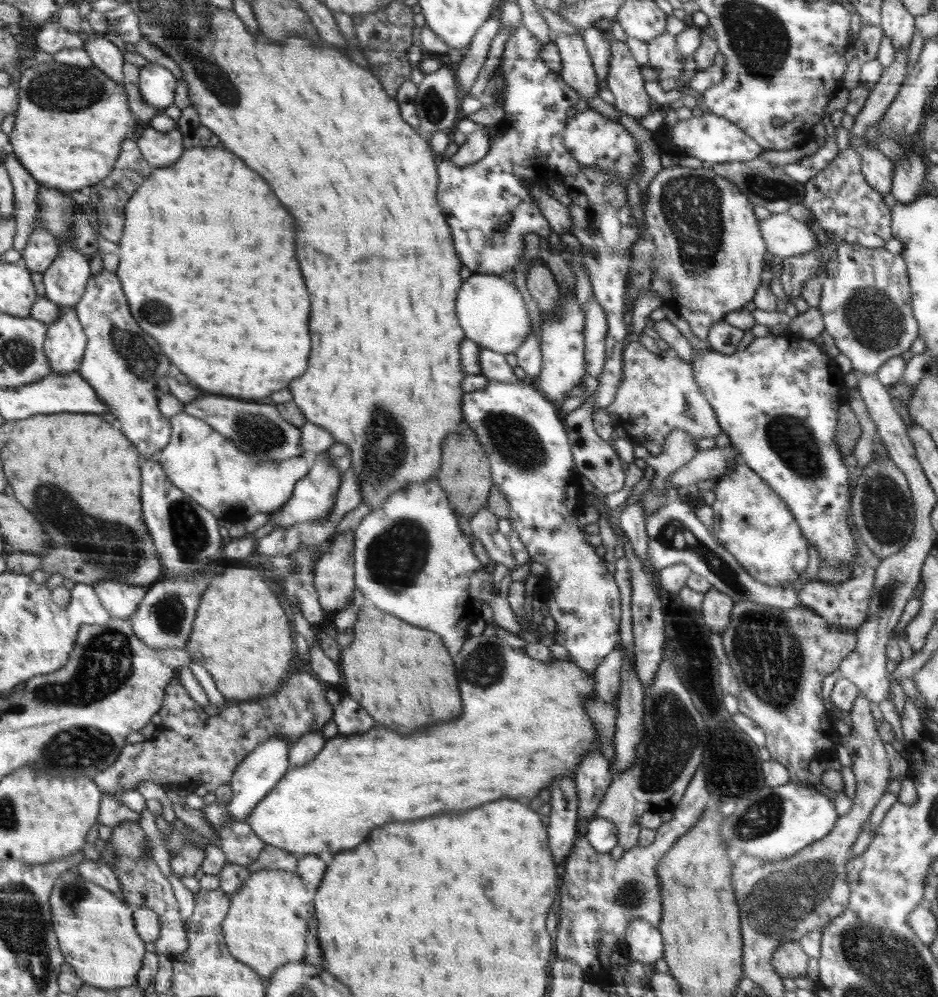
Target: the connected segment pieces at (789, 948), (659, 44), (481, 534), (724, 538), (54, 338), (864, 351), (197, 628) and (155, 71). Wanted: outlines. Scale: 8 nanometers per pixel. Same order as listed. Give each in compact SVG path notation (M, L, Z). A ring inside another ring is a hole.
M785 942L774 951L771 963L782 979L794 980L807 974L808 958L799 942Z
M662 33L648 42L649 65L657 72L658 81L676 79L683 70L683 60L677 51L676 36Z
M486 505L469 519L469 523L473 536L480 540L480 544L494 563L505 564L512 572L518 566L515 565L508 536L498 530L498 519L499 517Z
M739 461L733 472L724 472L720 475L719 483L713 491L715 500L711 507L714 511L714 532L718 538L717 542L732 554L752 578L766 586L780 586L796 581L800 574L804 573L808 564L809 544L803 537L795 516L767 482Z
M66 306L47 331L45 353L52 366L52 375L66 375L78 371L82 354L87 348L87 335L80 324L76 308Z
M842 241L837 244L836 252L824 266L818 310L822 313L825 331L835 340L840 354L850 359L852 369L872 376L878 373L886 361L910 350L912 343L919 337L911 298L908 269L900 253L893 254L885 247L868 248Z
M248 567L228 568L216 577L208 586L199 604L195 616L194 630L184 650L191 655L191 660L201 664L212 675L217 689L232 702L250 701L250 698L270 694L280 688L282 678L289 674L288 668L293 664L292 630L290 618L276 594L268 588L264 578L256 570Z
M150 63L139 70L139 89L142 100L148 106L162 110L174 103L174 90L180 80L171 70L156 63Z

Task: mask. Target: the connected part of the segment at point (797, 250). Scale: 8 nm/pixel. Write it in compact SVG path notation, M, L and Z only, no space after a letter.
M787 212L772 213L759 221L760 234L770 254L791 257L810 252L819 247L809 225L794 219Z

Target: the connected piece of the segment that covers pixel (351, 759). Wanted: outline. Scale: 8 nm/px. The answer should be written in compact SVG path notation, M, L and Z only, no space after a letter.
M476 636L473 637L472 640L468 640L463 644L462 650L459 651L459 654L456 655L456 672L460 672L460 692L464 692L464 716L460 718L460 720L456 720L454 724L484 724L484 728L480 726L478 730L460 730L458 732L458 726L432 726L432 728L426 728L426 730L420 730L420 732L416 732L416 734L412 734L412 736L400 736L400 734L396 734L396 732L392 732L392 730L386 730L386 728L380 728L380 726L374 726L370 732L366 732L364 734L364 740L362 740L362 736L354 736L354 734L337 734L331 739L326 740L324 743L324 748L320 750L320 752L313 757L310 762L307 762L304 766L300 768L292 768L287 772L286 775L283 776L283 779L280 780L278 784L276 784L274 790L270 792L262 800L262 802L258 803L255 809L251 812L250 815L247 816L244 821L245 828L252 830L256 833L256 836L260 838L260 840L264 840L264 846L274 846L274 848L280 848L280 850L286 850L286 852L294 855L297 858L305 857L308 854L316 855L316 856L325 856L326 858L333 857L338 854L340 850L350 850L350 848L356 848L360 842L364 842L366 838L368 838L368 834L376 828L376 826L384 826L384 824L388 824L388 822L404 822L404 820L418 820L418 818L428 818L428 816L434 816L434 814L448 814L448 812L454 812L454 810L472 810L472 808L478 808L478 804L486 804L486 802L494 802L494 800L500 800L500 798L510 798L510 800L520 800L522 796L524 798L536 798L538 793L543 789L548 789L548 786L552 784L552 778L556 780L556 778L564 778L567 774L571 774L575 770L575 768L580 764L582 757L591 750L597 750L601 752L601 744L597 741L597 730L595 729L595 724L592 722L592 719L588 716L587 710L585 709L585 702L583 701L585 698L591 698L591 696L595 696L597 692L595 691L595 678L588 674L586 671L583 671L574 661L572 660L561 660L556 659L555 661L541 661L536 659L535 657L528 656L523 650L520 648L515 648L508 643L504 643L500 638L490 637L489 639L484 636Z

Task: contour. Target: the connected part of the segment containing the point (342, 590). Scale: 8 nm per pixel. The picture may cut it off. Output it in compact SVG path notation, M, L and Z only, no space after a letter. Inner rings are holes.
M344 531L332 541L330 551L317 559L314 585L319 603L329 612L329 622L334 615L348 608L349 598L356 589L353 567L353 531Z

